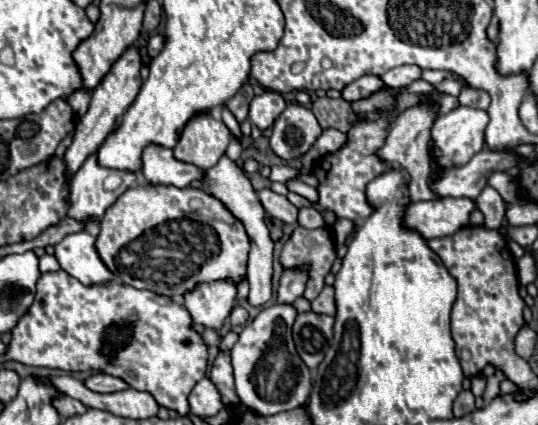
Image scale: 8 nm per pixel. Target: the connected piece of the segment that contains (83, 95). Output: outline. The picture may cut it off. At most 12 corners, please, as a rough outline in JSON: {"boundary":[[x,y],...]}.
{"boundary":[[85,88],[67,98],[79,118],[87,112],[91,94]]}

